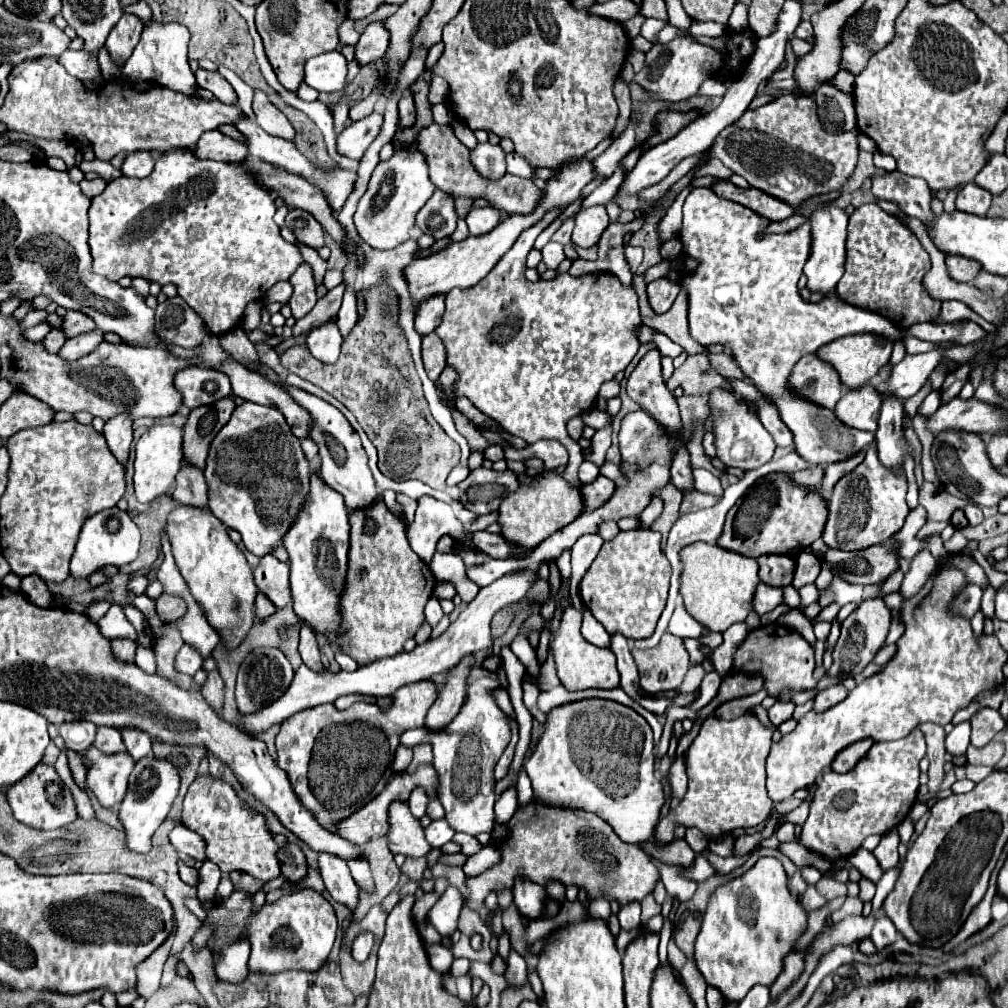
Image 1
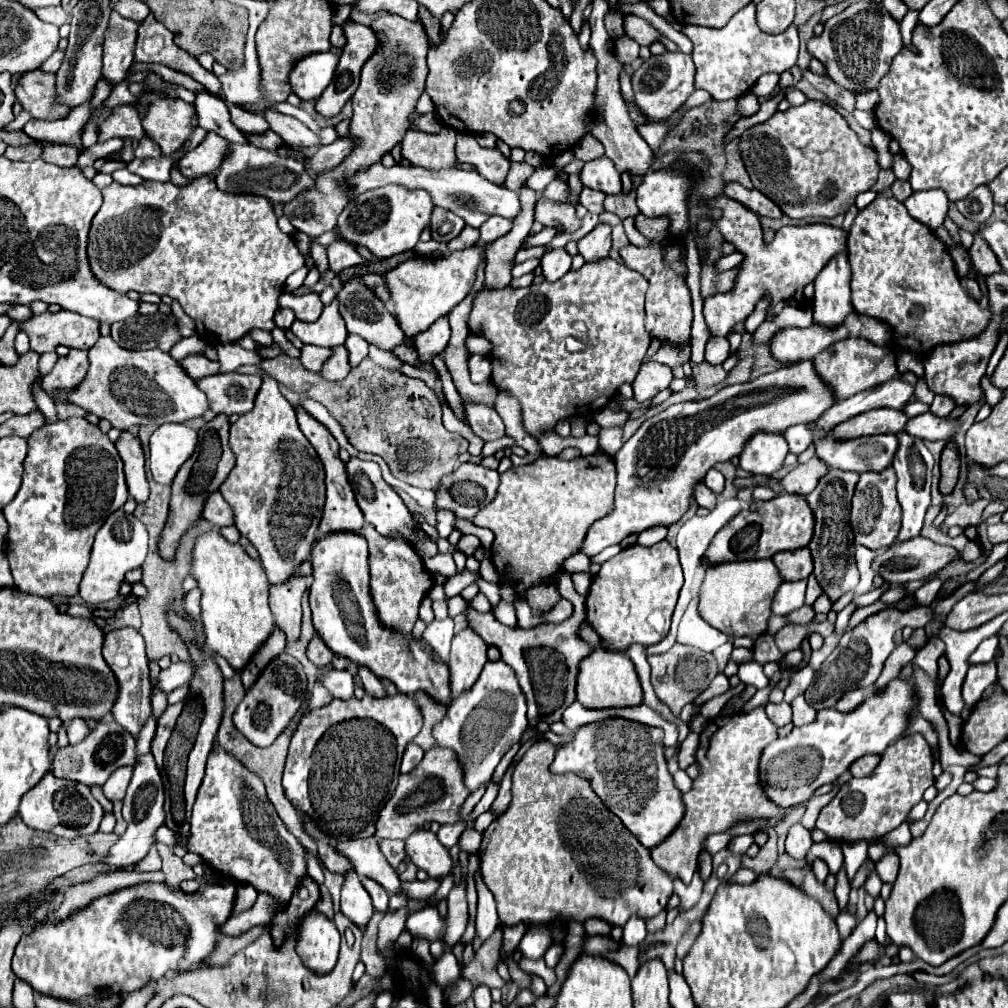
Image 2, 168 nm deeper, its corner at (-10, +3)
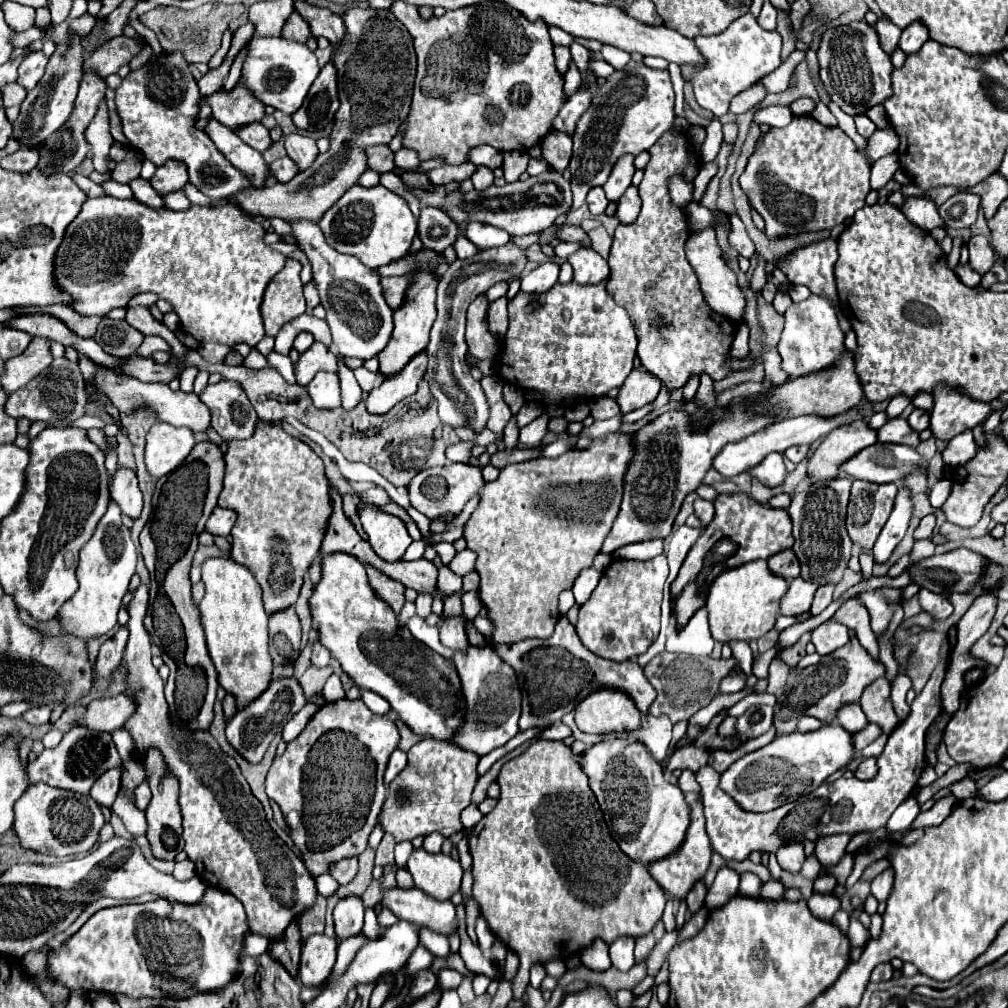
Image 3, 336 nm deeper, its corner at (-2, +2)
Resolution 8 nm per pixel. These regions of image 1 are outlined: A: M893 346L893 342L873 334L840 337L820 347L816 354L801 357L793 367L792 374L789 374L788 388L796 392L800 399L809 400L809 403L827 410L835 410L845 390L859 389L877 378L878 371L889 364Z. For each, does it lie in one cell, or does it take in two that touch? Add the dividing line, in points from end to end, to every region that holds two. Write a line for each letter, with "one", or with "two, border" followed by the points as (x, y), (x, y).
A: two, border (816, 354), (838, 374), (841, 385), (845, 389)

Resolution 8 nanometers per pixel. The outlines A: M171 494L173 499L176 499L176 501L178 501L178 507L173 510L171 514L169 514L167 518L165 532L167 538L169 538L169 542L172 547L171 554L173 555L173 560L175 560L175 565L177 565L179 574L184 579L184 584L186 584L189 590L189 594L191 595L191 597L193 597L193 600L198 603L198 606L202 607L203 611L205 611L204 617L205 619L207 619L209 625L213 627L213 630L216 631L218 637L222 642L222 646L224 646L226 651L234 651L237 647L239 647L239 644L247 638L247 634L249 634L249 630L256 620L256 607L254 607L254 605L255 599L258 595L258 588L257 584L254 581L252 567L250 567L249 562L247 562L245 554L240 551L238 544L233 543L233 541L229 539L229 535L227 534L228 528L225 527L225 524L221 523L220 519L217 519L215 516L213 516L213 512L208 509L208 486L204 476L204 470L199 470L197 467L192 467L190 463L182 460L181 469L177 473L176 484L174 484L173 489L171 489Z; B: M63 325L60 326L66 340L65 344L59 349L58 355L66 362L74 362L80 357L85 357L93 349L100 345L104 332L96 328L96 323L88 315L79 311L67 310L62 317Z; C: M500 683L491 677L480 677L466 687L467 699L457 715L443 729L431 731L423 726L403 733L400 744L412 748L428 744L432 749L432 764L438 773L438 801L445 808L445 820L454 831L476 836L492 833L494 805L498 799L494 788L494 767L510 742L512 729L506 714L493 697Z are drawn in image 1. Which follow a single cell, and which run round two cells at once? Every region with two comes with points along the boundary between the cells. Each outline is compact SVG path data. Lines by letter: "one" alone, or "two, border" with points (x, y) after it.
A: two, border (178, 504), (193, 506), (207, 508)
B: two, border (96, 328), (81, 334), (66, 339)
C: one

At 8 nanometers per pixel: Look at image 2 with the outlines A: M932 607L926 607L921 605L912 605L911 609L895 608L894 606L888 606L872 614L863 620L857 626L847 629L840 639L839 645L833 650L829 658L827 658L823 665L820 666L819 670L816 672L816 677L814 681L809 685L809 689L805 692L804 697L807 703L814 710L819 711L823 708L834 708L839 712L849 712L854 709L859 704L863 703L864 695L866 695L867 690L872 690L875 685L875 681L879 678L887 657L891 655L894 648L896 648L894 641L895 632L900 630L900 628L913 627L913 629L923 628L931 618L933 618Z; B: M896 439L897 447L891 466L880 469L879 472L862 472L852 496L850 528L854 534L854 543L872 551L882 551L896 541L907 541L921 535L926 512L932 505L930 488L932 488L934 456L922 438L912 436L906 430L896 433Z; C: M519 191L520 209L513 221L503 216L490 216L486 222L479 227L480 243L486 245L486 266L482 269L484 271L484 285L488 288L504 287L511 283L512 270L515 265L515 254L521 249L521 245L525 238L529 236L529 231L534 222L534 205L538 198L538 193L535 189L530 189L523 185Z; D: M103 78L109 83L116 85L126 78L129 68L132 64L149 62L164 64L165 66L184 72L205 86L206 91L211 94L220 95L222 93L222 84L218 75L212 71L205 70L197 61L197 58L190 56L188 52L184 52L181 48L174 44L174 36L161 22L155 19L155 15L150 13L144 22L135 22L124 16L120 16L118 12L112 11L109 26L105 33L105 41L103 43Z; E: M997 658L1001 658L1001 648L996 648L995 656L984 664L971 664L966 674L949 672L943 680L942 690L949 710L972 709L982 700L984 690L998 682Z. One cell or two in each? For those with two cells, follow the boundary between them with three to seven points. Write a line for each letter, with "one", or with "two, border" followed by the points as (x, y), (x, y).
A: two, border (866, 690), (858, 687), (847, 690), (834, 703), (834, 707)
B: two, border (891, 465), (895, 474), (896, 496), (902, 511), (897, 540)
C: two, border (512, 221), (508, 231), (486, 245)
D: two, border (140, 22), (135, 43), (134, 61)
E: two, border (966, 674), (961, 685), (961, 697), (965, 705)

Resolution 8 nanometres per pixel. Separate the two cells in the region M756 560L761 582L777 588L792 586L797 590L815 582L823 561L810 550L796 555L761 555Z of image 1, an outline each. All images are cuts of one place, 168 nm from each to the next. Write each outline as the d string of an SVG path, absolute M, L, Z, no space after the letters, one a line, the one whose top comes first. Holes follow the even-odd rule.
M810 550L800 552L795 555L796 568L794 571L794 578L792 587L794 589L801 589L804 585L812 584L817 579L819 571L821 571L822 559L818 558Z
M767 554L759 556L756 560L761 582L777 588L792 586L796 568L795 555Z

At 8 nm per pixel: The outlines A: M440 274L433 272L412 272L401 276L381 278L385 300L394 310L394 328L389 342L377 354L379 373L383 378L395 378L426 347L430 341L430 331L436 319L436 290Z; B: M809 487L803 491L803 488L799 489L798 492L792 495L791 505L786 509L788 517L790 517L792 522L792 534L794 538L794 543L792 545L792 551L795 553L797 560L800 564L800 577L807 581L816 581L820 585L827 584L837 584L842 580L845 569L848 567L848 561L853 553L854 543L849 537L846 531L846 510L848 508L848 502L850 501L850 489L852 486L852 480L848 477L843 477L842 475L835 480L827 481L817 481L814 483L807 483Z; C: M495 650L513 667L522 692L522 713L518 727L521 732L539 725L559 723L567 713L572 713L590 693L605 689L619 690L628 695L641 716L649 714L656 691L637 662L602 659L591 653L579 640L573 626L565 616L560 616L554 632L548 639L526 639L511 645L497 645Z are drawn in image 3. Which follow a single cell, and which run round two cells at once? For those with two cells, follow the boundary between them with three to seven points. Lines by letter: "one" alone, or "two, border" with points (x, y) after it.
A: two, border (412, 273), (411, 283), (405, 293), (405, 299), (394, 310)
B: one
C: one

